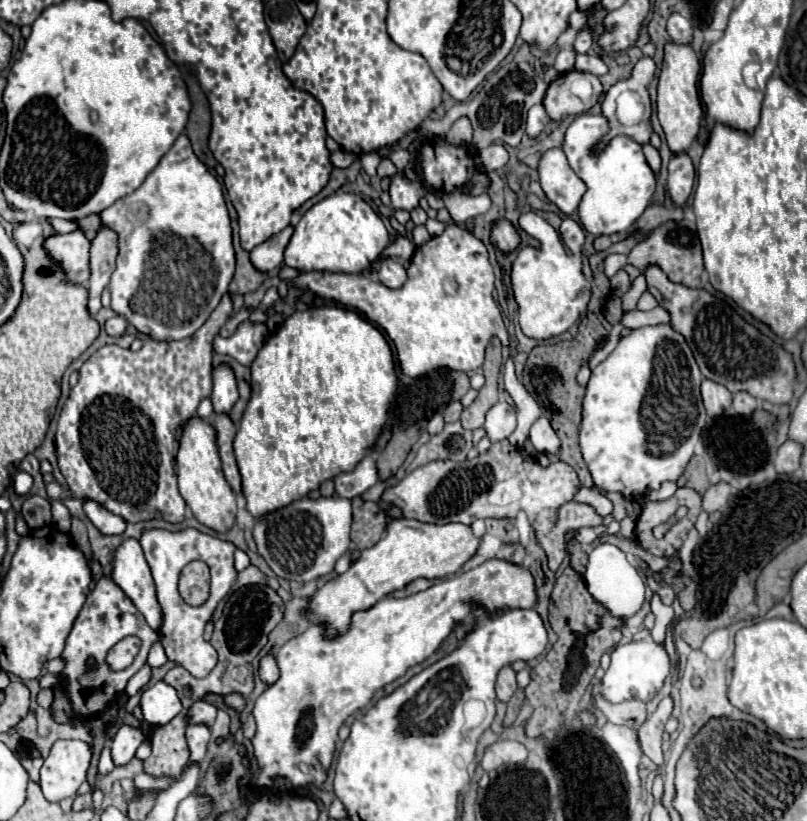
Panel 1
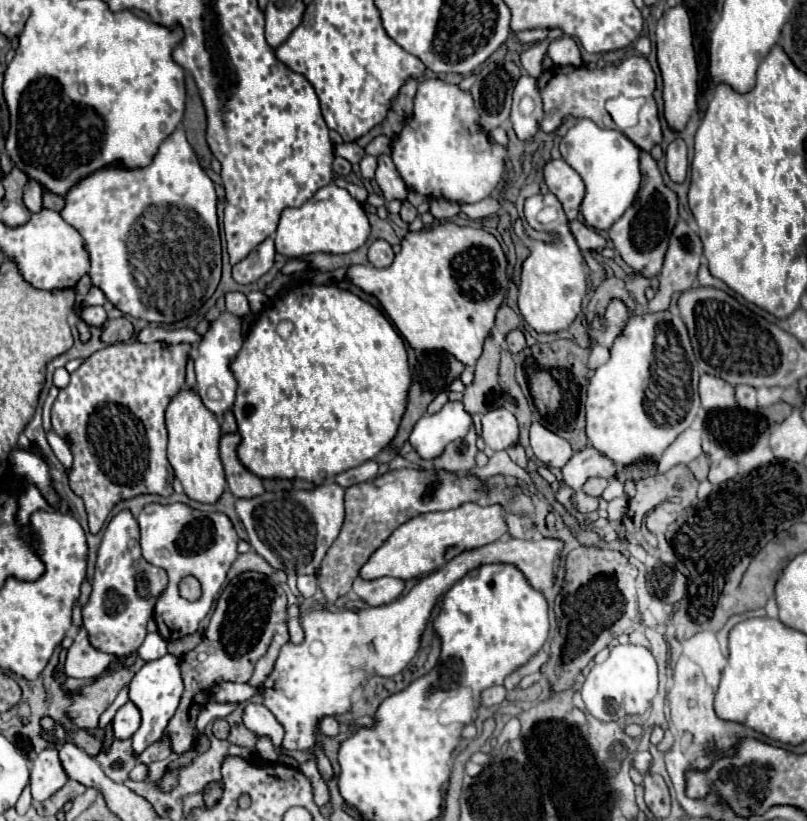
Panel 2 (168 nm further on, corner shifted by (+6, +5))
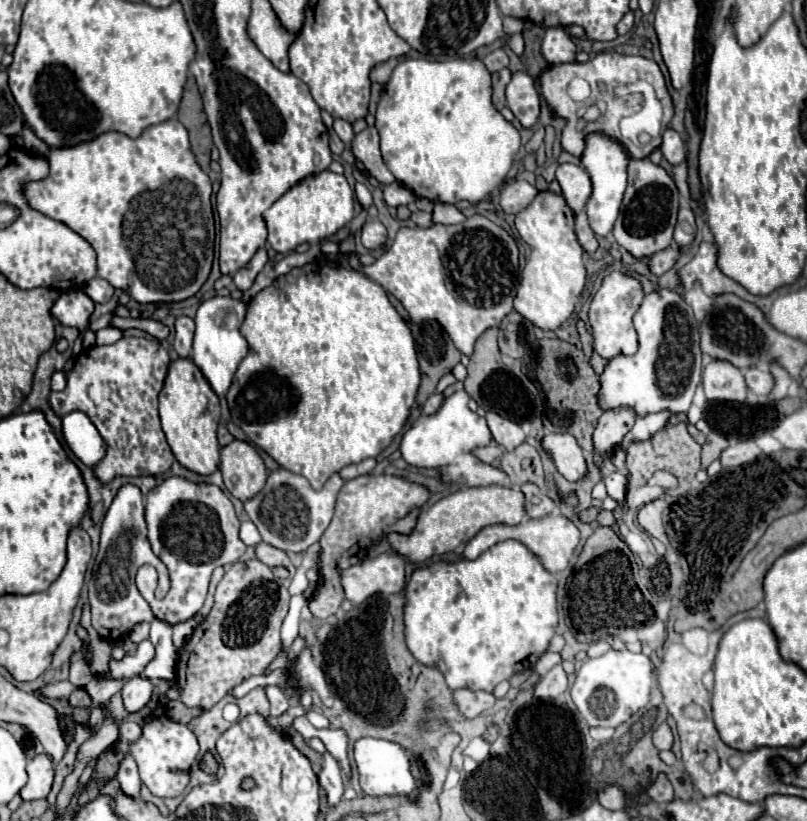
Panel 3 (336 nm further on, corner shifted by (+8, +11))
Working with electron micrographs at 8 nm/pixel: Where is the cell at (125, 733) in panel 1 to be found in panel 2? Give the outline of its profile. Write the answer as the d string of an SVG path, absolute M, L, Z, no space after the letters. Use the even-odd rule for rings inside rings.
M126 703L124 707L120 707L112 721L114 739L118 739L118 741L132 739L132 735L138 731L138 727L140 727L140 711L136 711L136 707L132 707L132 703Z

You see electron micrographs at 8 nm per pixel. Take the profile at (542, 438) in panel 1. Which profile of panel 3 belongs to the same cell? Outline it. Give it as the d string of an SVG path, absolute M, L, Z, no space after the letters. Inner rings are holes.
M550 433L544 437L544 449L552 455L556 469L568 479L568 481L580 481L586 477L588 467L584 453L578 445L578 441L568 433Z

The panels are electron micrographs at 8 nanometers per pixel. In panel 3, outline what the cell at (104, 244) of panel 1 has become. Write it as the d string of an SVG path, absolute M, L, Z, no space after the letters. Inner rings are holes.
M94 277L92 281L86 283L84 293L94 301L94 303L106 303L112 299L112 295L116 293L116 289L102 277Z

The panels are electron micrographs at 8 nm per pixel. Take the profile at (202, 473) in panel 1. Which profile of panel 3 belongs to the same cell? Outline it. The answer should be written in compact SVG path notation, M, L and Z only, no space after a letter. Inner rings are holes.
M178 357L170 361L168 375L164 381L164 387L160 391L160 403L158 413L162 421L162 431L166 433L168 445L174 453L174 457L188 469L210 475L216 471L220 461L220 445L216 441L216 429L220 419L220 405L218 395L210 387L208 379L200 371L198 365L194 365L188 357Z

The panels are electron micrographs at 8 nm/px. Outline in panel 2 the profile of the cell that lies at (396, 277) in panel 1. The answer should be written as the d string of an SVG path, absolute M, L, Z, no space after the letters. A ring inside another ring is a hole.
M382 239L374 241L374 243L370 245L370 249L368 249L368 261L370 261L374 267L378 267L378 269L390 267L392 261L394 261L392 247L390 247L386 241L382 241Z

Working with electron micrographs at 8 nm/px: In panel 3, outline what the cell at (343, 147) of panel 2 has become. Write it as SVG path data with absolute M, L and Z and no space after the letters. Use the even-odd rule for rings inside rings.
M366 127L364 131L360 131L352 145L350 145L354 157L358 161L364 163L364 167L370 171L370 175L374 179L378 179L382 185L388 185L388 183L394 183L394 175L388 171L388 167L384 165L382 161L382 155L380 155L380 145L378 145L378 131L376 127Z

